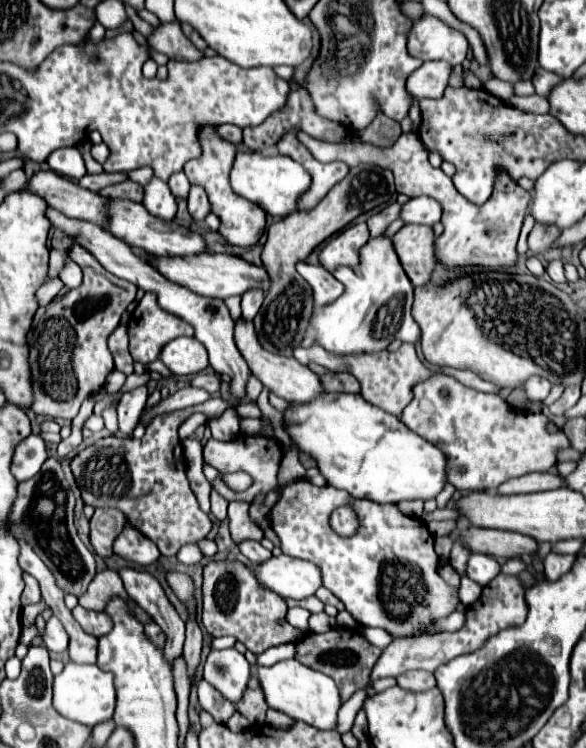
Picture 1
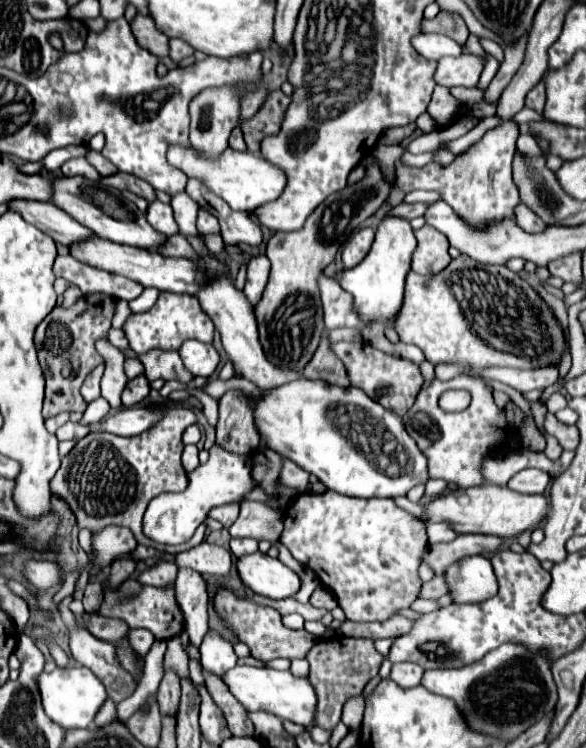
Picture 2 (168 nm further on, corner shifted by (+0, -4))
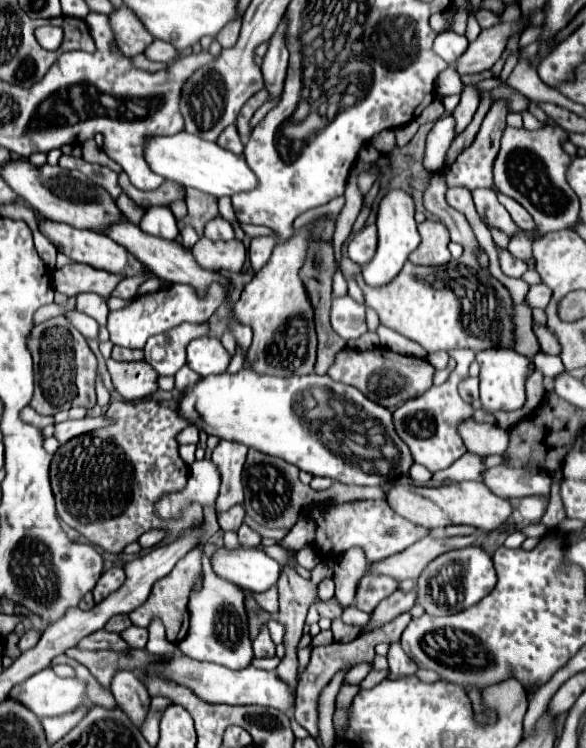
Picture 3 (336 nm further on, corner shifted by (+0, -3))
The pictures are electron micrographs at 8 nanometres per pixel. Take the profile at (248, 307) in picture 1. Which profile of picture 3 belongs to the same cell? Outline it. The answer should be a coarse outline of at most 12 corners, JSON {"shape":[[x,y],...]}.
{"shape":[[253,237],[249,259],[255,271],[269,261],[275,237]]}

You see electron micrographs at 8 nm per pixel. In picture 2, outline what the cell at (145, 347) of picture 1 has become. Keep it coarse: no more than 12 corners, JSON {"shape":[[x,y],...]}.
{"shape":[[161,292],[123,326],[137,356],[213,342],[195,296]]}

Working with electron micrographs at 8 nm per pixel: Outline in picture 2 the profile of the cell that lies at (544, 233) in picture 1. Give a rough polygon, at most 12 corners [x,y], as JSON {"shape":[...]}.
{"shape":[[525,204],[517,206],[517,224],[529,234],[547,224]]}

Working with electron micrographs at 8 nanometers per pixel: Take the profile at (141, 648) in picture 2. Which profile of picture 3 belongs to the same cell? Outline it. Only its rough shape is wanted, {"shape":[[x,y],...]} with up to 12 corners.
{"shape":[[131,625],[121,633],[129,647],[145,649],[147,629]]}

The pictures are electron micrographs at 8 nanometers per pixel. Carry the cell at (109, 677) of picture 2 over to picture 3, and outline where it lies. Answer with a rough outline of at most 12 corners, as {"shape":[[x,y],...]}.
{"shape":[[131,671],[113,677],[111,693],[137,727],[145,723],[151,695]]}

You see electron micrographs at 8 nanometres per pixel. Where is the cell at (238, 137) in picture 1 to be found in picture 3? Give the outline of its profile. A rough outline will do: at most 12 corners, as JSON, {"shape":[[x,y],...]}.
{"shape":[[229,125],[219,137],[217,145],[235,155],[243,153],[237,127]]}

